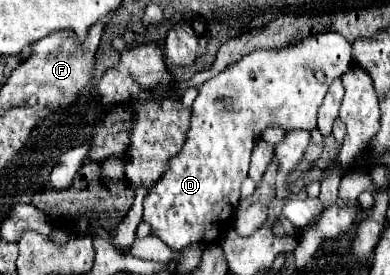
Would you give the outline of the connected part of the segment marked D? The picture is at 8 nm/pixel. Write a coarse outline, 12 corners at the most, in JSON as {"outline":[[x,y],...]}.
{"outline":[[351,43],[257,49],[199,87],[143,201],[171,249],[231,227],[261,133],[315,129]]}

